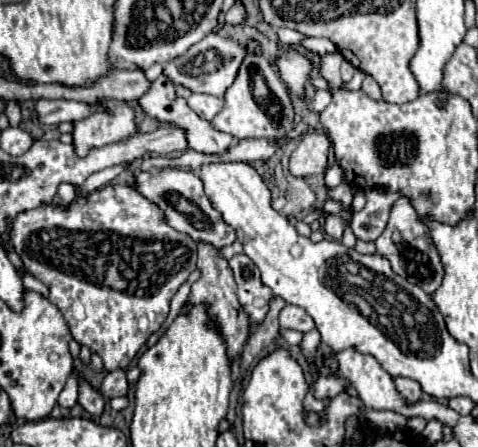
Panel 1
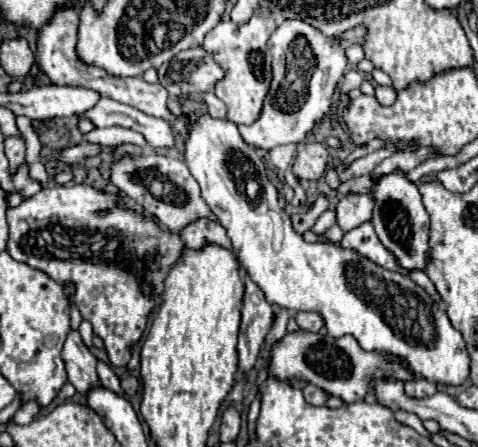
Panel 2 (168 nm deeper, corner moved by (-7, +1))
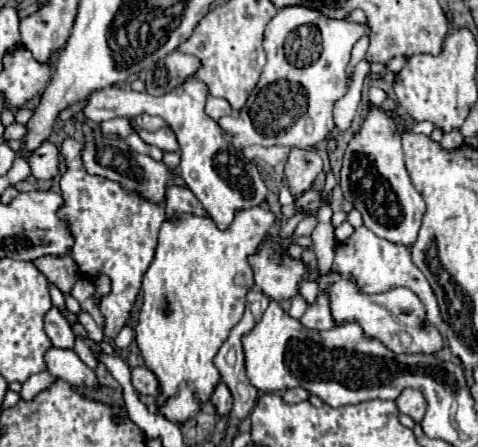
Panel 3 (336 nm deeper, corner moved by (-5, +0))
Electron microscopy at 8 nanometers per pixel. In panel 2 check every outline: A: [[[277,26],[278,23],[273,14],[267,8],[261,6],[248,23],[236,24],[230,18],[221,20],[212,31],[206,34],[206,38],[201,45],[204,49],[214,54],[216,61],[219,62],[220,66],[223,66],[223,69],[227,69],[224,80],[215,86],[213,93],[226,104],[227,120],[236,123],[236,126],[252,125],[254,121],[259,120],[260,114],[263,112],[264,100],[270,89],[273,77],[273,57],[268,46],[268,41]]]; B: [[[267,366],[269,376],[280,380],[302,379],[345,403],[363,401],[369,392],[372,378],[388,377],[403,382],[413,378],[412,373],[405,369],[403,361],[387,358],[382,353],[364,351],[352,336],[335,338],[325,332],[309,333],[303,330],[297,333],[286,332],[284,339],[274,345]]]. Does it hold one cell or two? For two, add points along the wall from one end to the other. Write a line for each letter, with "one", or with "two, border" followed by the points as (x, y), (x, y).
A: one
B: one

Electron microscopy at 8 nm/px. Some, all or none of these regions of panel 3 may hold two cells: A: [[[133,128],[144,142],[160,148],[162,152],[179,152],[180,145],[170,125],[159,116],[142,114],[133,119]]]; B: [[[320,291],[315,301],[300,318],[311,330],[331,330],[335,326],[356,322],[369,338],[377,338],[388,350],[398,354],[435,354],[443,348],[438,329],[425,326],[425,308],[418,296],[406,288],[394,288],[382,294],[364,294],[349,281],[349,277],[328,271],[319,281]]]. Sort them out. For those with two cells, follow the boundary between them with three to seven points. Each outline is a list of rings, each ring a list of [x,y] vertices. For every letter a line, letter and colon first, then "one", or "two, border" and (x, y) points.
A: two, border (134, 123), (147, 131), (156, 130), (167, 125)
B: two, border (320, 290), (323, 290), (328, 295), (330, 313), (339, 324)

